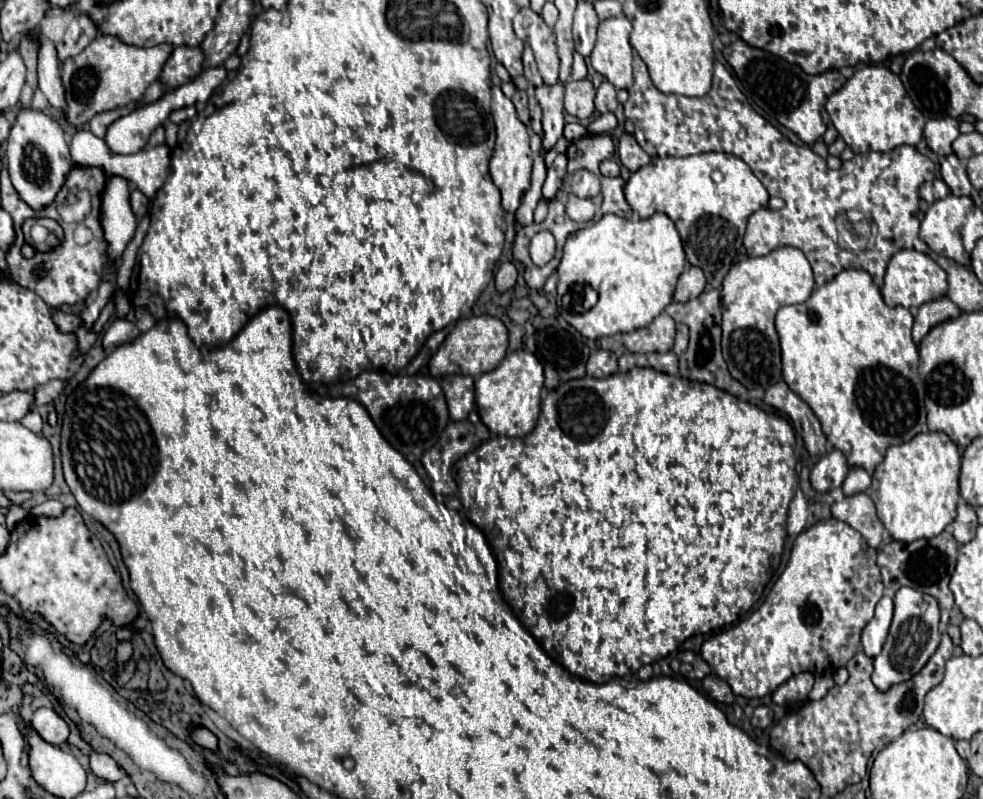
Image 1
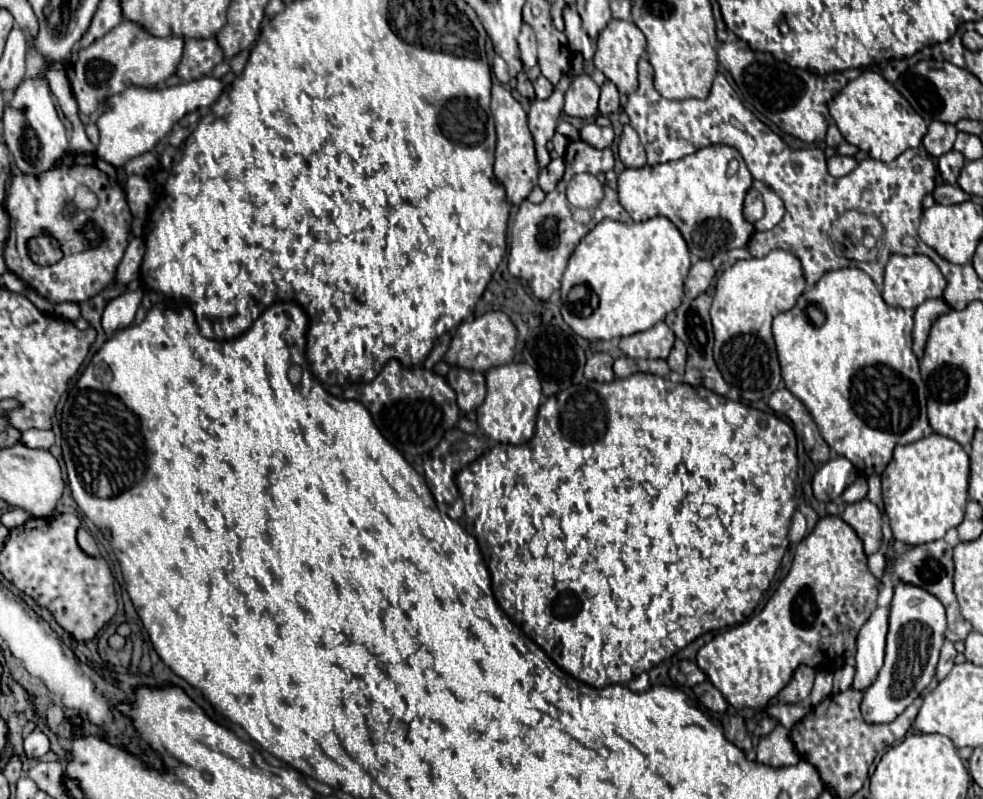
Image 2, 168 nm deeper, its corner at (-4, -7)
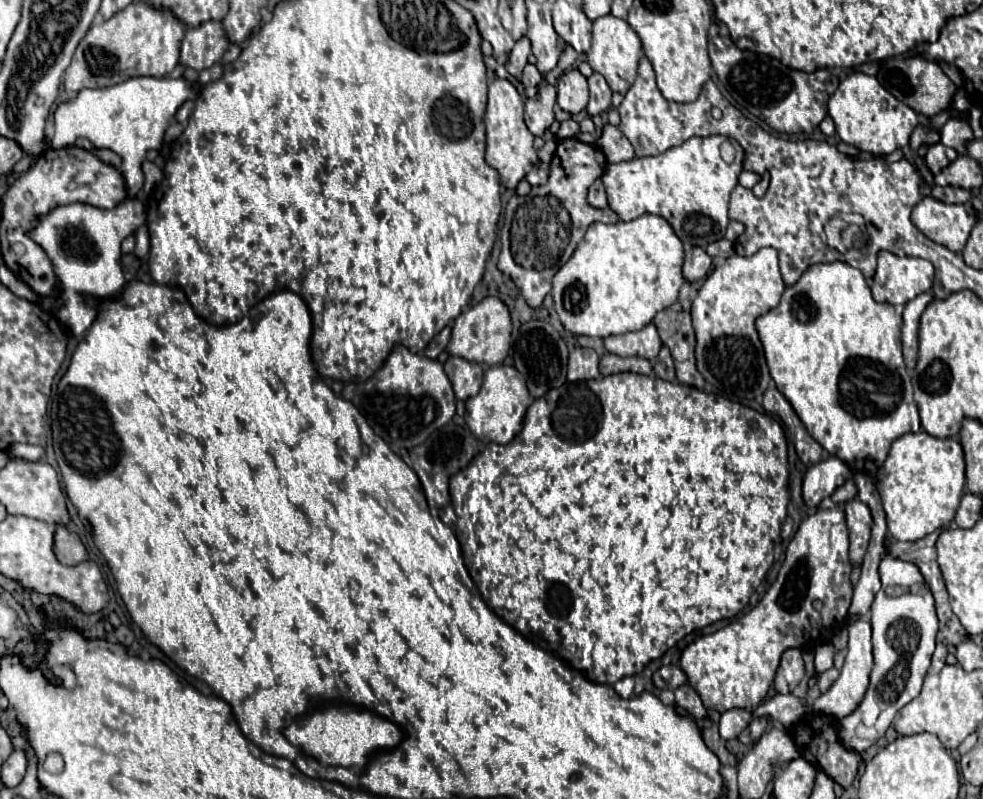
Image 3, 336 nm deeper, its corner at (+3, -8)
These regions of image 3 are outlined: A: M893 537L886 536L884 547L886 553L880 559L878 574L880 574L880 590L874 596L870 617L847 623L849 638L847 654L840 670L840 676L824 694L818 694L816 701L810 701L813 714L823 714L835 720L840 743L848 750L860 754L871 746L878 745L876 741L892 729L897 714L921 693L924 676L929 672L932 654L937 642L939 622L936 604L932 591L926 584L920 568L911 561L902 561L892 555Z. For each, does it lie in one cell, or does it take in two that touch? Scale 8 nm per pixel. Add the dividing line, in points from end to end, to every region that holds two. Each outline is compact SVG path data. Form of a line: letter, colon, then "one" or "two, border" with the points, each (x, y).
A: two, border (868, 619), (871, 626), (872, 648), (869, 685), (857, 706), (835, 722)

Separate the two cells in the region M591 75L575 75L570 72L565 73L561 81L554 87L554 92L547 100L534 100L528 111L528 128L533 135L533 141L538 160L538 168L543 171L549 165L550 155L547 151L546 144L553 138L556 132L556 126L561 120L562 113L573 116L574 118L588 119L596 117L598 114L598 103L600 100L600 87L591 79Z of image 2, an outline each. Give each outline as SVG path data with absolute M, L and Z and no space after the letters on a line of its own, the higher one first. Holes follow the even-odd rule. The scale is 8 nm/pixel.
M565 73L561 81L554 87L554 92L547 100L534 100L528 111L528 128L533 135L533 141L538 160L538 168L543 171L549 165L550 155L546 144L553 138L556 126L564 111L564 96L573 81L573 74Z
M575 75L569 89L564 96L563 113L574 118L588 119L598 114L598 103L600 100L600 87L591 79L591 75Z

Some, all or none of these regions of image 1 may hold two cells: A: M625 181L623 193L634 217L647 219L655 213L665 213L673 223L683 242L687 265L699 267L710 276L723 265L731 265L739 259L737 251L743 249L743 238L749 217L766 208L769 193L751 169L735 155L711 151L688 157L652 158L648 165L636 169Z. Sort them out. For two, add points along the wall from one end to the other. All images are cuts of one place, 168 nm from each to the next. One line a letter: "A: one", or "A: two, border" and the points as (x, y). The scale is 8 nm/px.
A: one

